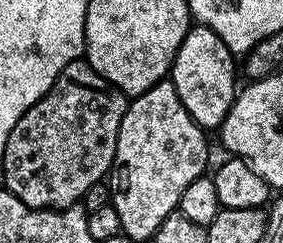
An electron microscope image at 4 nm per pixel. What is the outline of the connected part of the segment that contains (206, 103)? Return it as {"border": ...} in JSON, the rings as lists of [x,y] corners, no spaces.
{"border":[[[199,24],[189,29],[176,53],[170,81],[174,84],[186,112],[190,112],[190,116],[205,131],[215,131],[224,123],[238,93],[238,66],[232,62],[235,62],[234,56],[226,48],[226,44],[222,44],[220,37],[210,27]]]}

